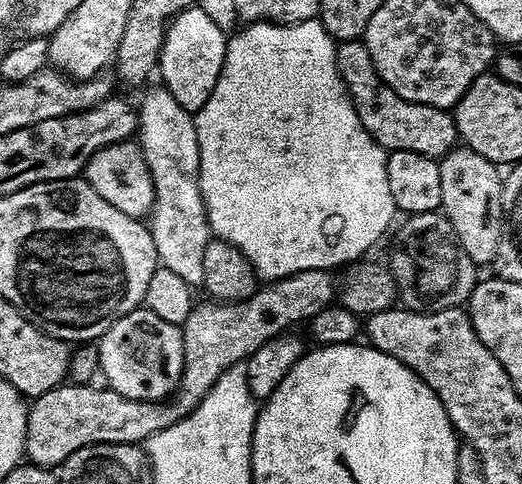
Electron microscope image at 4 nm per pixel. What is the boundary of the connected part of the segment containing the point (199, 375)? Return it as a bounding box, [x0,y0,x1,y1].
[26,270,337,468]

